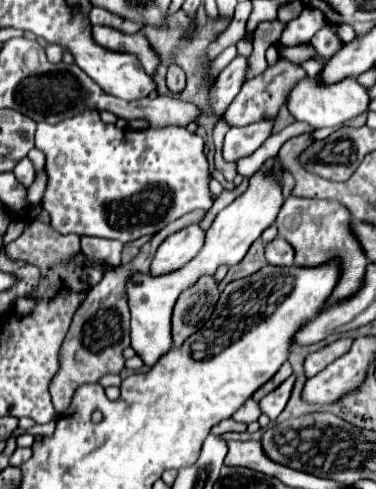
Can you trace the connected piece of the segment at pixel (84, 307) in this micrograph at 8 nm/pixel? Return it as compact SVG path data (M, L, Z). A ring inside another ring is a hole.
M126 264L118 268L118 272L106 274L96 286L92 286L78 306L68 336L64 340L60 360L62 368L50 382L50 395L58 414L64 414L70 408L72 396L82 384L96 384L102 376L120 374L124 368L122 350L130 346L130 312L126 304Z

